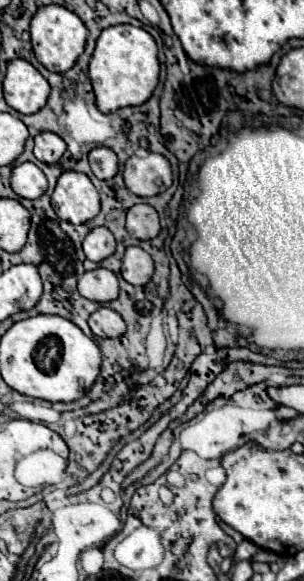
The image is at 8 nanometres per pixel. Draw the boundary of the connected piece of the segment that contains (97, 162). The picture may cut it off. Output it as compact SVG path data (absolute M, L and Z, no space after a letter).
M98 146L98 148L90 150L88 160L90 160L90 168L92 168L94 176L100 180L110 180L118 172L118 158L110 148Z

